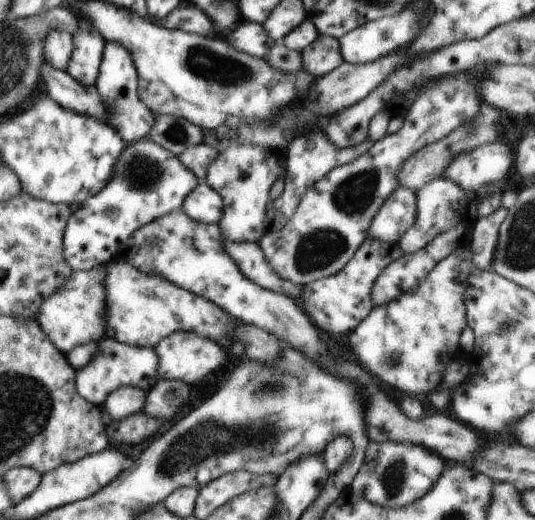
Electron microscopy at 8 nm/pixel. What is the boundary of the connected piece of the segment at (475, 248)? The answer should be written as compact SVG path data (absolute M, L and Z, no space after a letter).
M501 206L487 218L476 218L472 225L472 238L469 247L472 252L474 268L494 272L494 254L500 237L501 223L506 219L506 215L508 215L508 209Z

